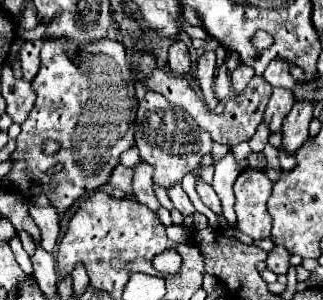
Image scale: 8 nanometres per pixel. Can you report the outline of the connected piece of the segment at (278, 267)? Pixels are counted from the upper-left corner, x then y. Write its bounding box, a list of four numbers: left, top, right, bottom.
[267,246,289,274]

